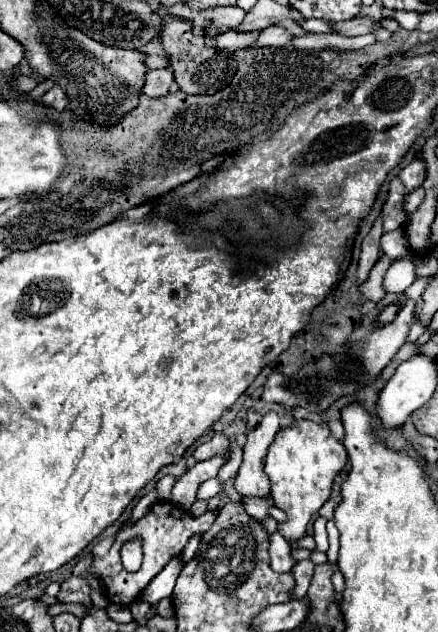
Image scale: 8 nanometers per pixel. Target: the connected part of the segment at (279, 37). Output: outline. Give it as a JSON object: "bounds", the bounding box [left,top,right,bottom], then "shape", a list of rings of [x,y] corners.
{"bounds":[255,25,291,47],"shape":[[[271,25],[263,31],[259,31],[259,37],[255,39],[255,47],[269,47],[269,45],[281,47],[281,45],[287,45],[287,43],[291,43],[291,35],[277,25]]]}

